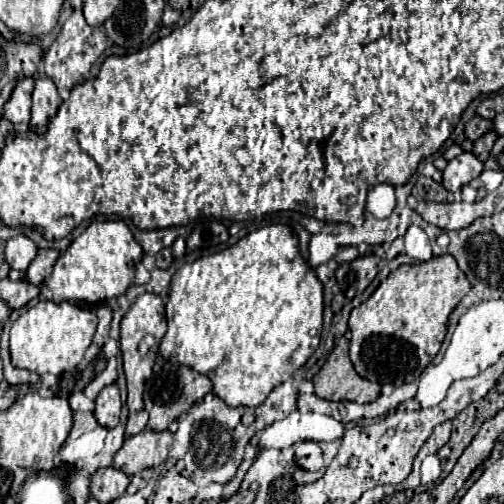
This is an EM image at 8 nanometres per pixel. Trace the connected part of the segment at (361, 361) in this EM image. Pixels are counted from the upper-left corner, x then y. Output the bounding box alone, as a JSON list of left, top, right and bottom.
[349,253,471,385]

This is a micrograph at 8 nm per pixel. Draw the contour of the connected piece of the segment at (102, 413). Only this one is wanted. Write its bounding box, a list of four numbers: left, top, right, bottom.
[95,385,121,427]

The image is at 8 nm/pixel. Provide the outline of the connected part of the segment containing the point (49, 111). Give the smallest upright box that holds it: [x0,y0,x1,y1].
[29,77,63,133]

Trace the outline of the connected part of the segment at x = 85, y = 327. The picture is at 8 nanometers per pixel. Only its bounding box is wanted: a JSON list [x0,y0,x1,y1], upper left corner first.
[11,301,97,375]

